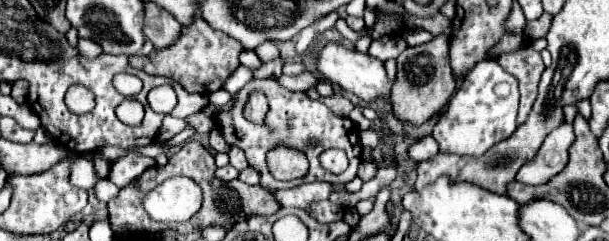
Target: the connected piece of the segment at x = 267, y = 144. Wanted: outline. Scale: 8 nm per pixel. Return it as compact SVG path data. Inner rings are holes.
M268 79L268 81L250 81L242 91L238 91L238 101L236 101L236 107L228 113L228 119L232 121L232 135L226 133L226 139L230 143L230 139L234 139L234 145L238 145L240 149L244 149L246 157L248 157L248 165L254 167L260 175L260 187L276 193L276 191L282 191L282 189L292 189L296 185L302 185L302 183L310 183L310 181L328 181L328 183L334 183L334 185L344 185L346 181L354 179L356 177L356 171L358 171L358 165L362 161L362 145L360 145L358 129L354 122L346 117L338 117L334 115L324 103L320 101L314 101L310 99L306 93L292 93L284 87L280 87L276 81ZM252 91L262 91L268 99L268 113L264 117L264 123L258 125L258 123L252 123L244 117L244 103L248 99L248 95ZM278 141L282 141L284 145L292 145L300 151L304 151L308 155L308 161L310 161L310 171L306 177L302 179L296 179L296 181L290 181L290 183L282 183L282 181L276 181L268 167L266 167L266 153L278 145ZM330 147L338 147L338 149L344 149L348 159L350 159L350 167L340 173L340 175L332 175L328 173L326 169L322 169L320 161L318 161L318 155Z

